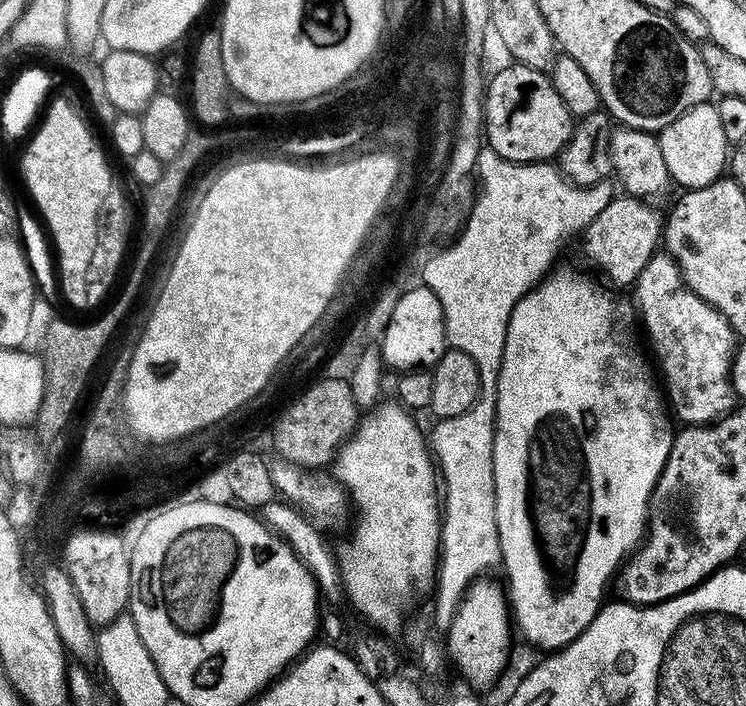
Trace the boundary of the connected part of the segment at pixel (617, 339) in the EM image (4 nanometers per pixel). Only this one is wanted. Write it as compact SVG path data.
M559 268L549 271L536 287L521 298L518 306L514 306L508 323L502 370L496 383L494 490L500 558L504 576L508 579L506 595L515 631L519 635L521 632L534 647L548 648L544 650L564 648L574 638L578 638L578 634L582 634L586 626L590 626L590 622L605 603L604 591L607 590L608 583L611 580L613 583L622 561L645 539L648 501L652 498L652 491L656 489L656 483L662 474L662 466L670 454L674 435L674 428L668 425L670 412L658 387L653 365L644 361L639 346L635 344L636 332L632 329L632 323L637 323L638 316L634 311L633 301L615 296L611 287L599 288L590 277L583 276L572 268Z

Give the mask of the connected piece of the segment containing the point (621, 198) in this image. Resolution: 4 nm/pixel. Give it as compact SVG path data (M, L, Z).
M613 195L606 210L599 212L598 218L594 218L594 222L584 229L584 256L609 280L605 280L609 285L635 285L646 262L656 254L662 240L662 216L650 205L647 199L637 196Z

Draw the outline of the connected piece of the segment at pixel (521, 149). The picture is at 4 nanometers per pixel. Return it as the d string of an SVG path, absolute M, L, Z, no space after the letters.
M508 62L505 68L491 73L484 90L484 126L483 139L487 147L502 159L515 164L539 164L559 157L560 151L572 137L574 117L572 111L558 98L558 90L554 90L551 75L547 71L540 71L528 65Z

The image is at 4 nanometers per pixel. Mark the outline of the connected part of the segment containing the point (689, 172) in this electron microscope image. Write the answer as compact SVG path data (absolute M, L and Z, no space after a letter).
M715 103L699 104L686 110L686 114L674 118L670 126L660 131L658 139L673 185L681 184L679 187L684 190L701 188L725 175L730 145L718 119Z

